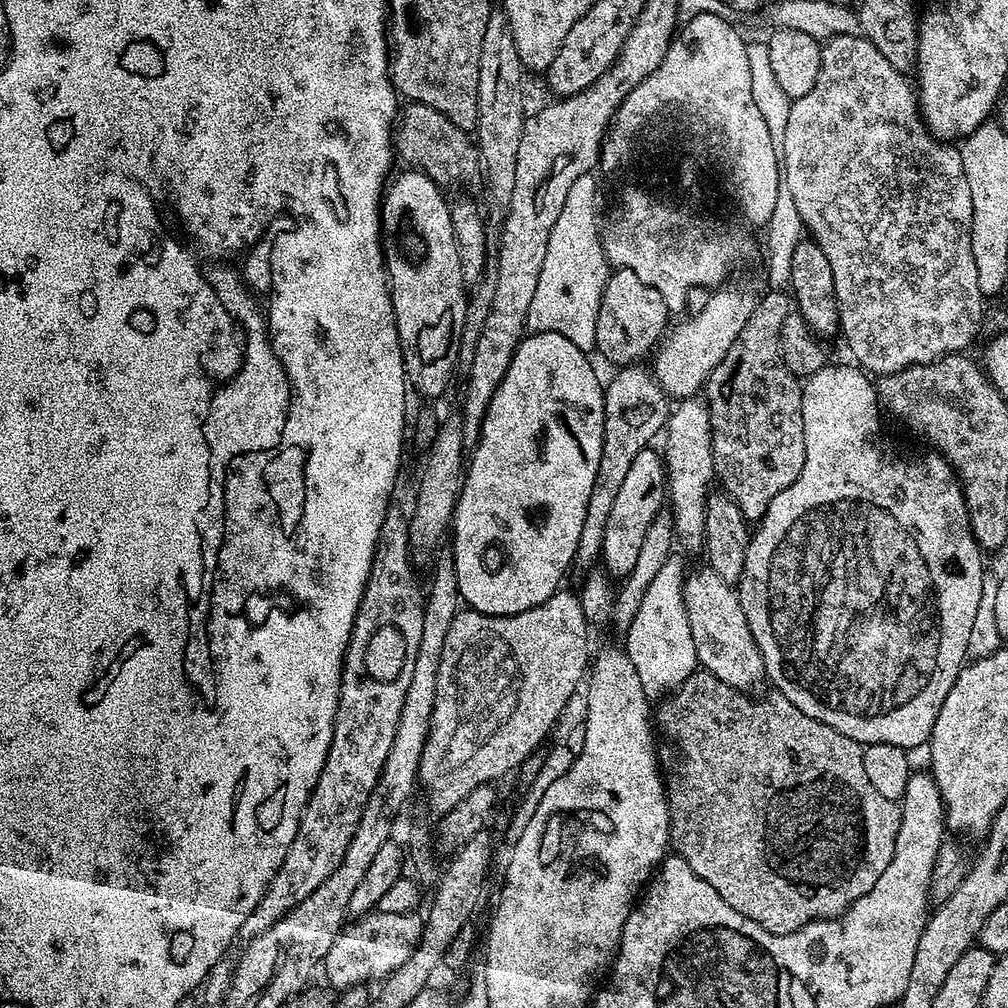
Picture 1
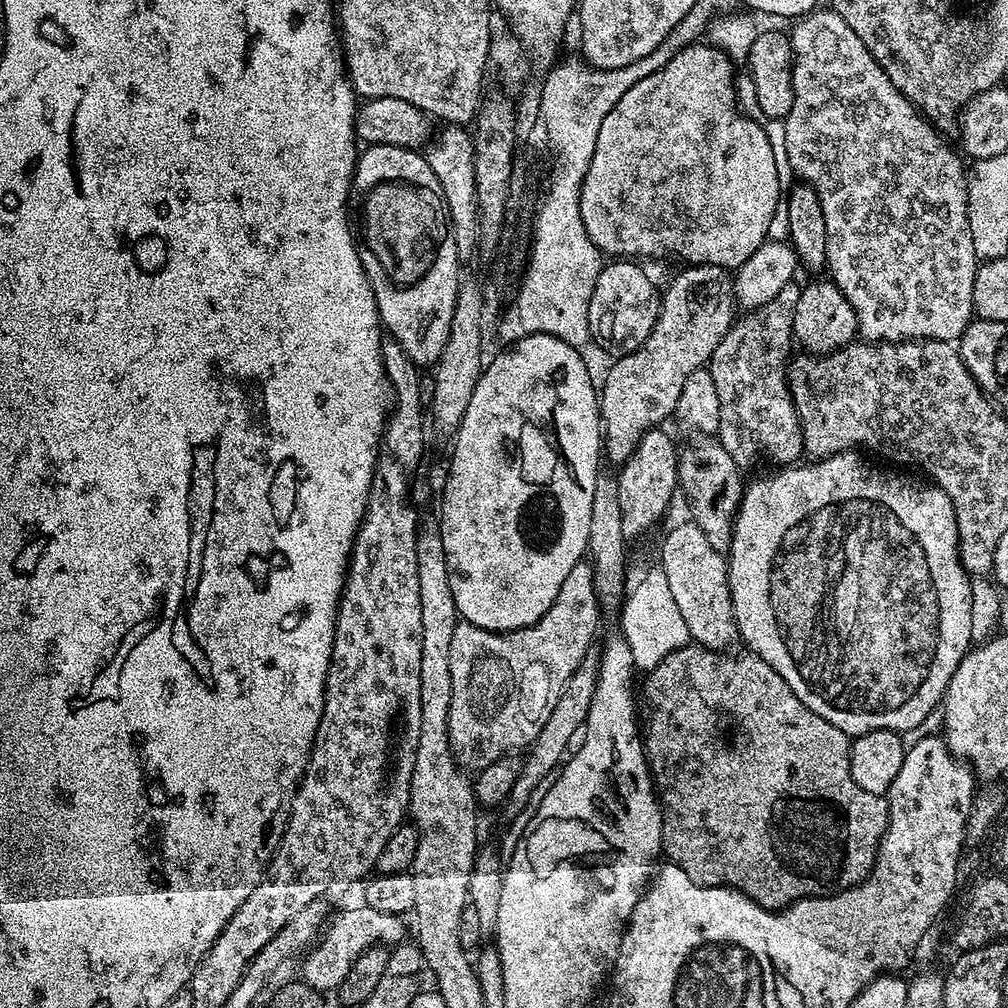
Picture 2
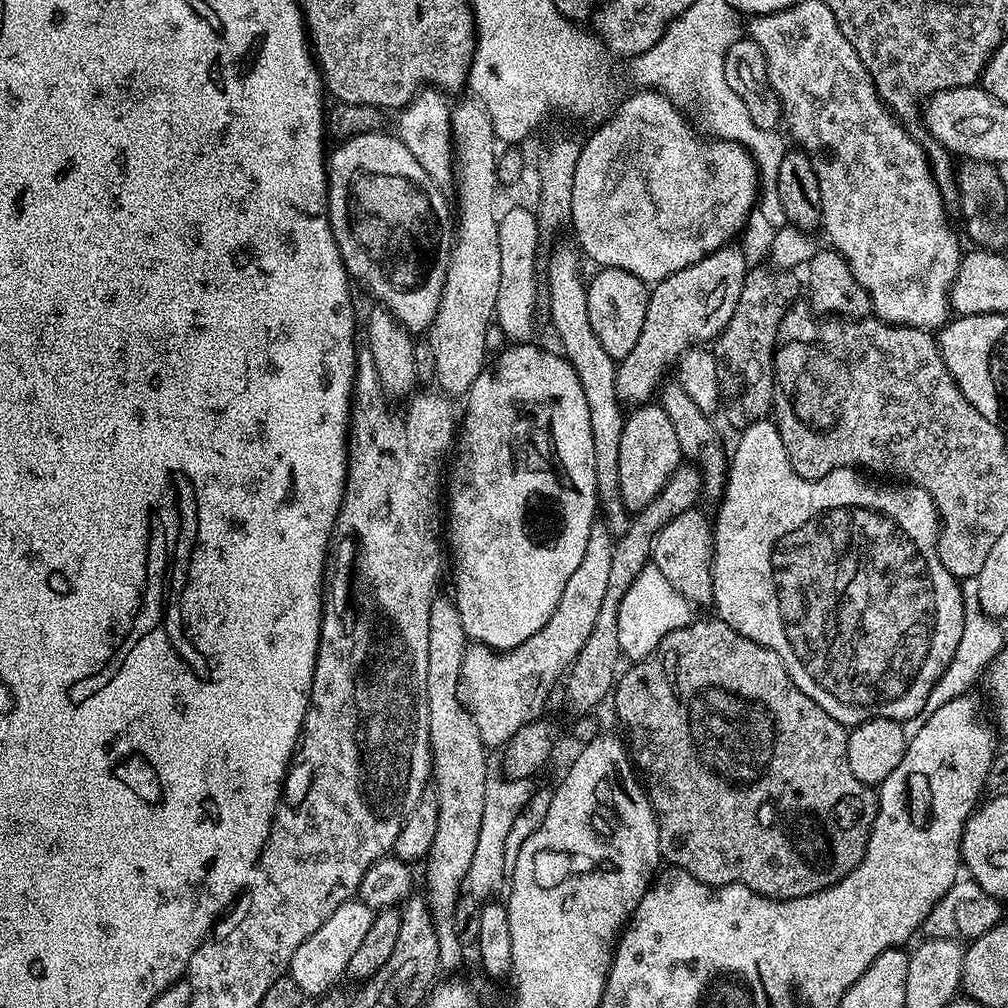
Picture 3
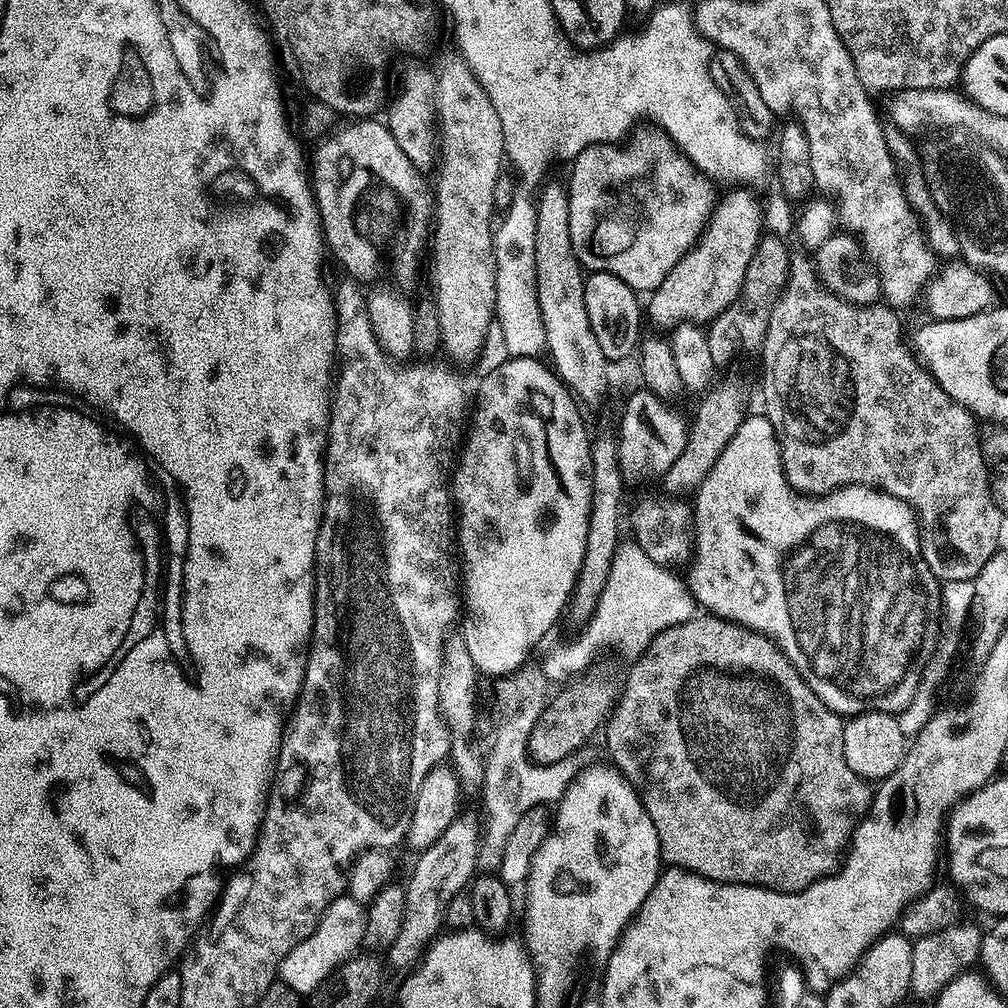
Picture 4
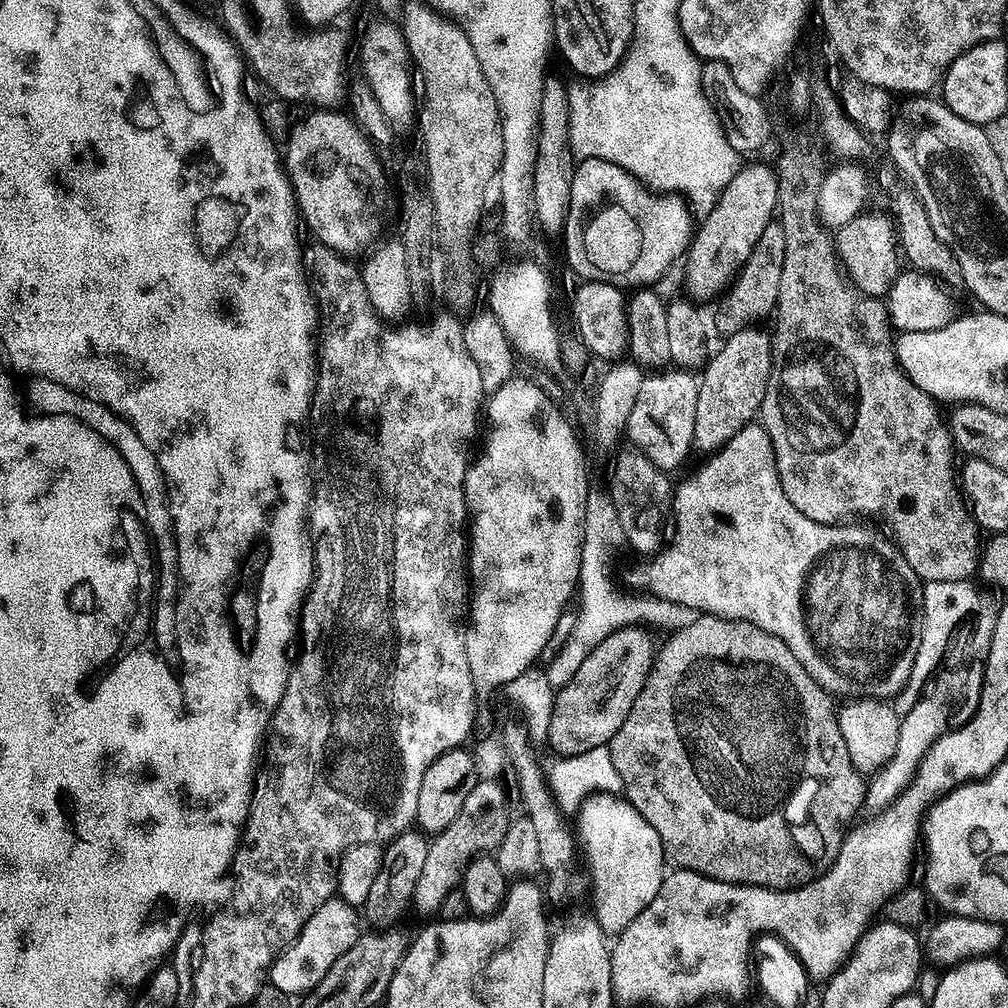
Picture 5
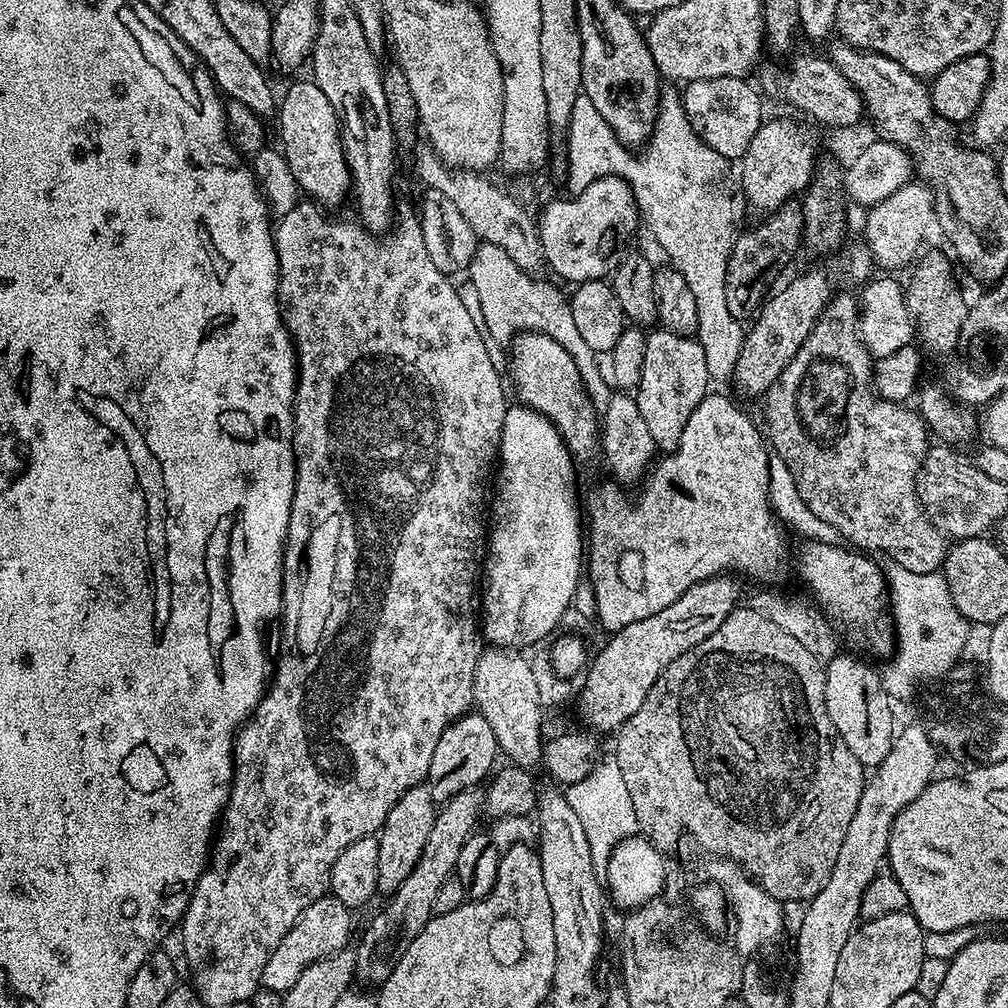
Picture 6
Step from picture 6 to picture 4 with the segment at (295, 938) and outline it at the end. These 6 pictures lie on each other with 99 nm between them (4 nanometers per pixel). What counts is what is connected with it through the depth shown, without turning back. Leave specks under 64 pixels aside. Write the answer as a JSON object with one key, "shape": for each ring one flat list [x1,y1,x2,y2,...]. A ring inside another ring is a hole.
{"shape":[[345,894,334,898,334,902,326,906,315,930,305,940,298,942,290,954,286,954,278,973,279,983,290,986,290,990,300,993,304,998,308,998,311,992,312,995,319,993,324,981,351,956,361,951,365,943,367,917,365,905,352,896]]}

